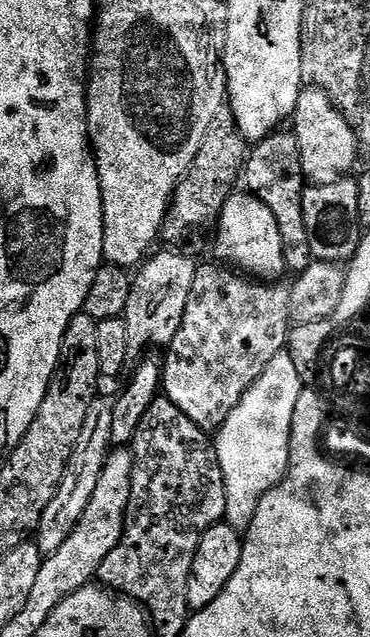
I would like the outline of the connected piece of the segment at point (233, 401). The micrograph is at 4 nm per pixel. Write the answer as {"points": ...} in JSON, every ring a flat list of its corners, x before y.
{"points":[[209,263,206,265,198,266,197,272,195,273,195,281,191,284,191,297,187,297,187,309,183,313,183,321,179,325,179,333,175,333,175,337,169,343,167,348,167,354,169,356,164,356,163,359,163,395,164,398,172,401,176,407,183,409,183,413,187,413,187,417,191,417,191,421,195,421,195,425,199,425,199,429,203,429,207,433,216,432,221,426,227,421,227,417,231,417,231,409,235,409,235,405,239,405,239,401,243,397,243,393,247,393,247,389,251,387,253,382,258,379,258,377,263,373,263,369,267,369,267,365,271,365,271,361,275,357,275,353,286,350,287,344,289,342,289,329,291,326,291,320,289,318,289,287,283,285,277,281,254,281,252,278,246,277,244,274,238,273,236,270,230,269,228,266,220,265,221,267,216,267,215,264]]}

